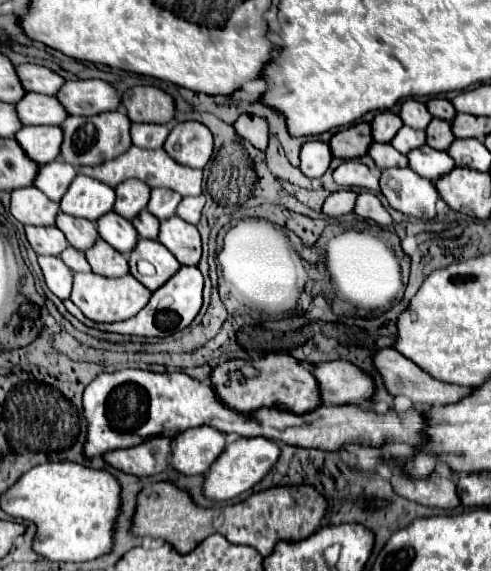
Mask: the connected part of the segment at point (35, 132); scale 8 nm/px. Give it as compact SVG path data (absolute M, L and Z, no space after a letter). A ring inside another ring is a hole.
M22 127L18 135L18 145L26 149L30 159L38 165L46 165L60 155L62 129L60 127Z

